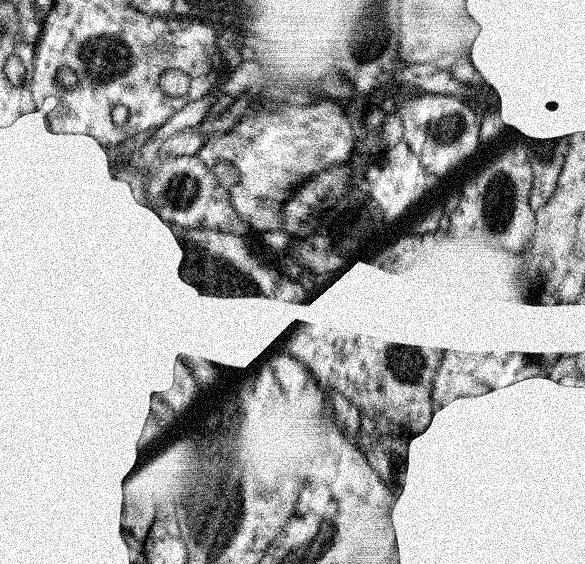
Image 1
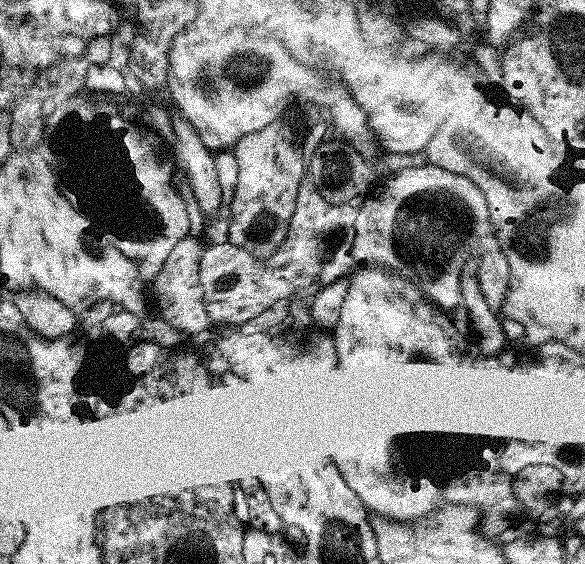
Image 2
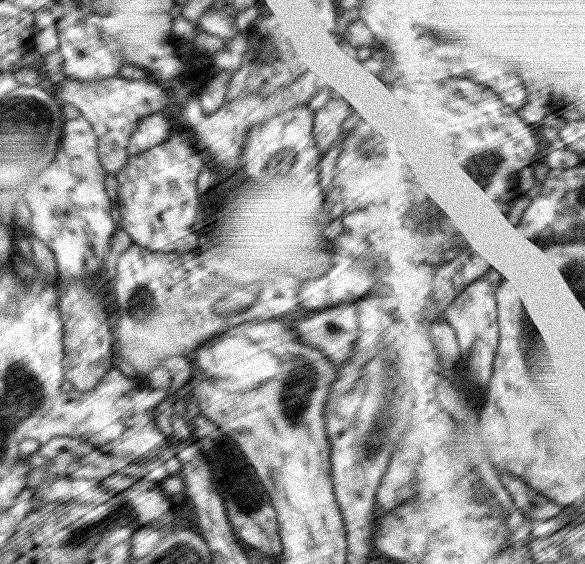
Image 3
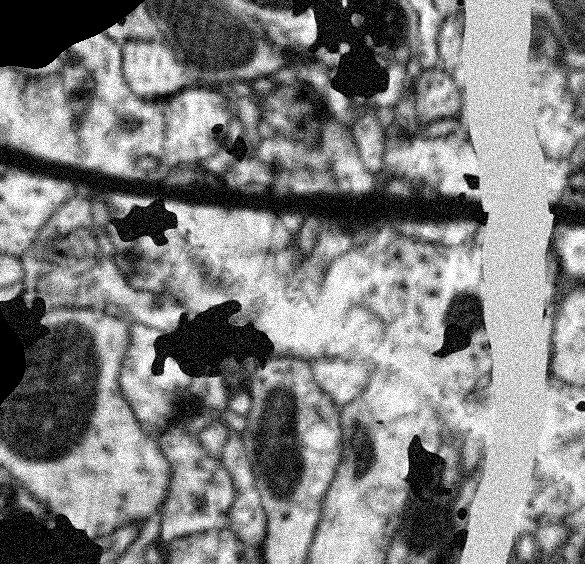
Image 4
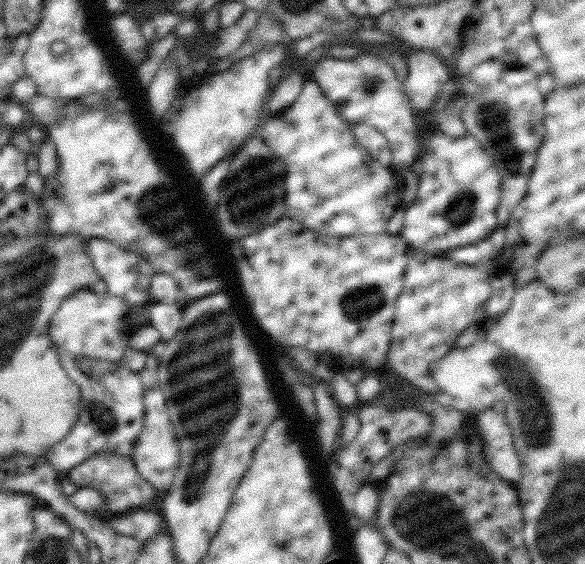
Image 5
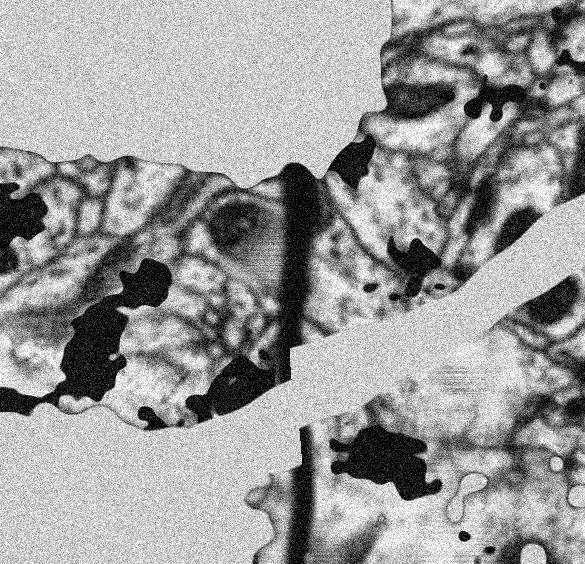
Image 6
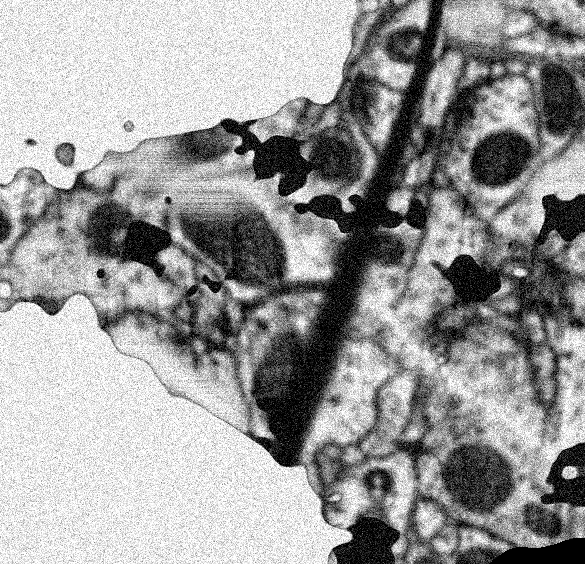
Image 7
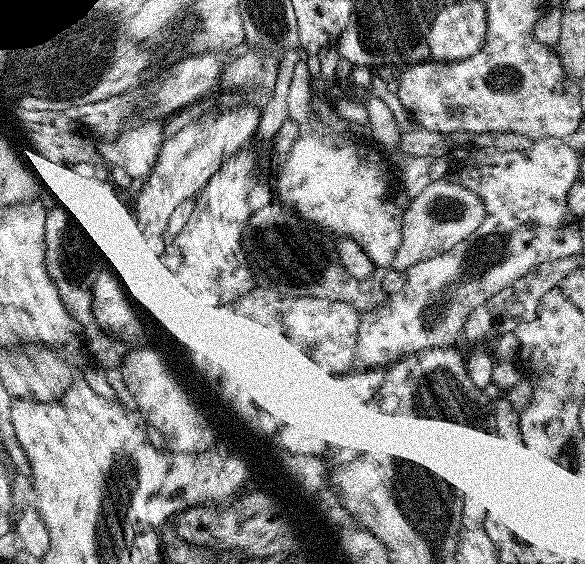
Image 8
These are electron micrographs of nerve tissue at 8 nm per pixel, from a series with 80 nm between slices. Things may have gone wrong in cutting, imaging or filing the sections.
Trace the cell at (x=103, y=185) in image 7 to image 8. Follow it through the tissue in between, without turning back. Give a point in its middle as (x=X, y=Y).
(x=527, y=229)

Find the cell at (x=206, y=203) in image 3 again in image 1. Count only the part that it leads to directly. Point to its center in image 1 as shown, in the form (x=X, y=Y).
(x=357, y=236)

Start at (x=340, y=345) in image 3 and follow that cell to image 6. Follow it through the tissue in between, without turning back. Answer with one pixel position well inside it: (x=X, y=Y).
(x=354, y=417)

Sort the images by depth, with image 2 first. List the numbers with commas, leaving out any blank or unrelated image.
2, 7, 6, 1, 5, 8, 4, 3

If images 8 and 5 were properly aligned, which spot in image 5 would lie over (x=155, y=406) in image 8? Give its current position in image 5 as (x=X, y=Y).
(x=459, y=315)

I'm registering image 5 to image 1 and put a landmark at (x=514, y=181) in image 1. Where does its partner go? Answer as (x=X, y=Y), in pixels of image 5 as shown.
(x=481, y=192)

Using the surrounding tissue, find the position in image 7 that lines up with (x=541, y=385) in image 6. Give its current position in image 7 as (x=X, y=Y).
(x=492, y=256)

